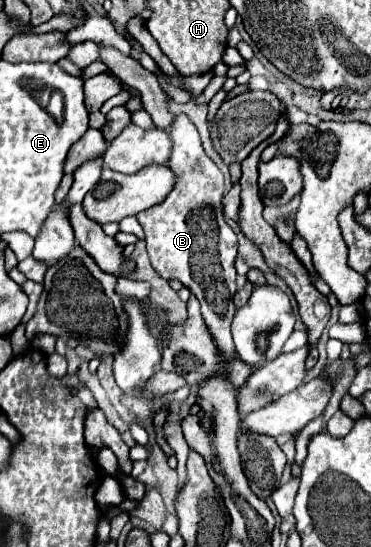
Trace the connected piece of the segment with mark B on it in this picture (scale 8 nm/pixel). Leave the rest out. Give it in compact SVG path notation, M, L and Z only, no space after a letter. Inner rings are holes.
M175 114L175 126L167 130L173 150L169 158L171 170L177 174L173 192L161 202L143 210L137 220L145 230L147 252L153 268L165 278L181 280L201 302L201 314L215 336L215 342L225 358L231 356L231 318L235 314L235 256L237 256L237 234L229 228L223 218L223 174L205 156L199 132L185 114Z

